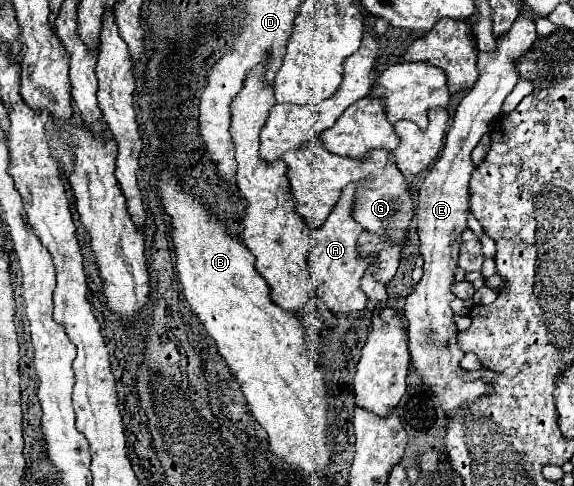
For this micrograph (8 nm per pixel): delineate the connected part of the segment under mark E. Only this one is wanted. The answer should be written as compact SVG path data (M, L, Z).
M515 19L513 27L495 39L493 51L481 51L477 69L479 79L469 89L469 93L459 103L453 125L445 137L445 147L441 157L431 167L429 175L425 177L421 189L419 189L419 201L415 207L415 219L417 219L417 235L419 235L419 251L425 259L423 265L423 277L413 287L413 291L405 299L405 319L409 321L407 335L409 335L409 355L411 355L411 369L423 379L423 387L431 389L443 409L445 415L449 411L459 411L465 405L473 403L475 399L489 395L493 385L489 381L473 379L465 381L465 369L459 365L459 361L465 357L465 353L457 345L457 327L455 327L455 315L451 311L451 301L455 299L451 287L455 281L455 269L459 259L459 247L463 243L461 234L467 227L469 217L469 179L473 171L471 151L479 143L479 139L491 131L493 121L501 113L501 105L507 99L507 95L513 91L517 83L517 71L515 71L515 59L525 55L537 39L535 23L531 19Z

